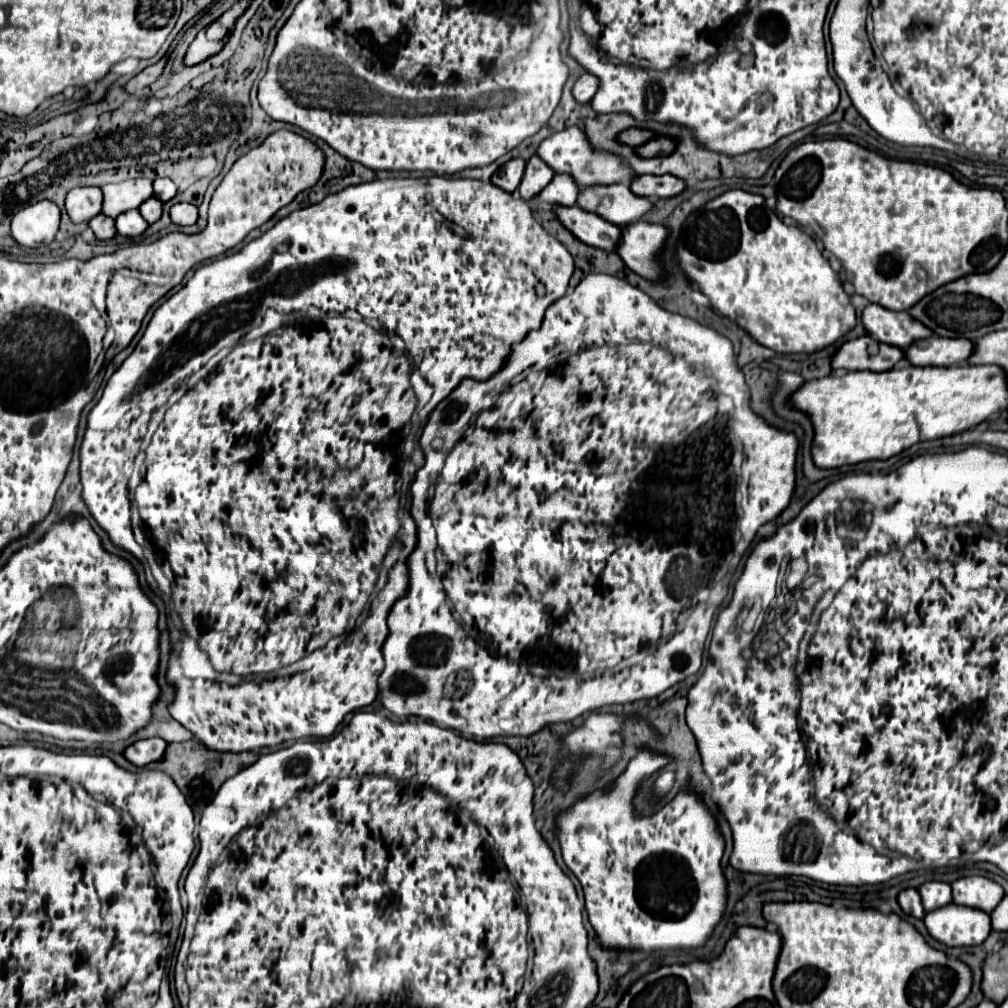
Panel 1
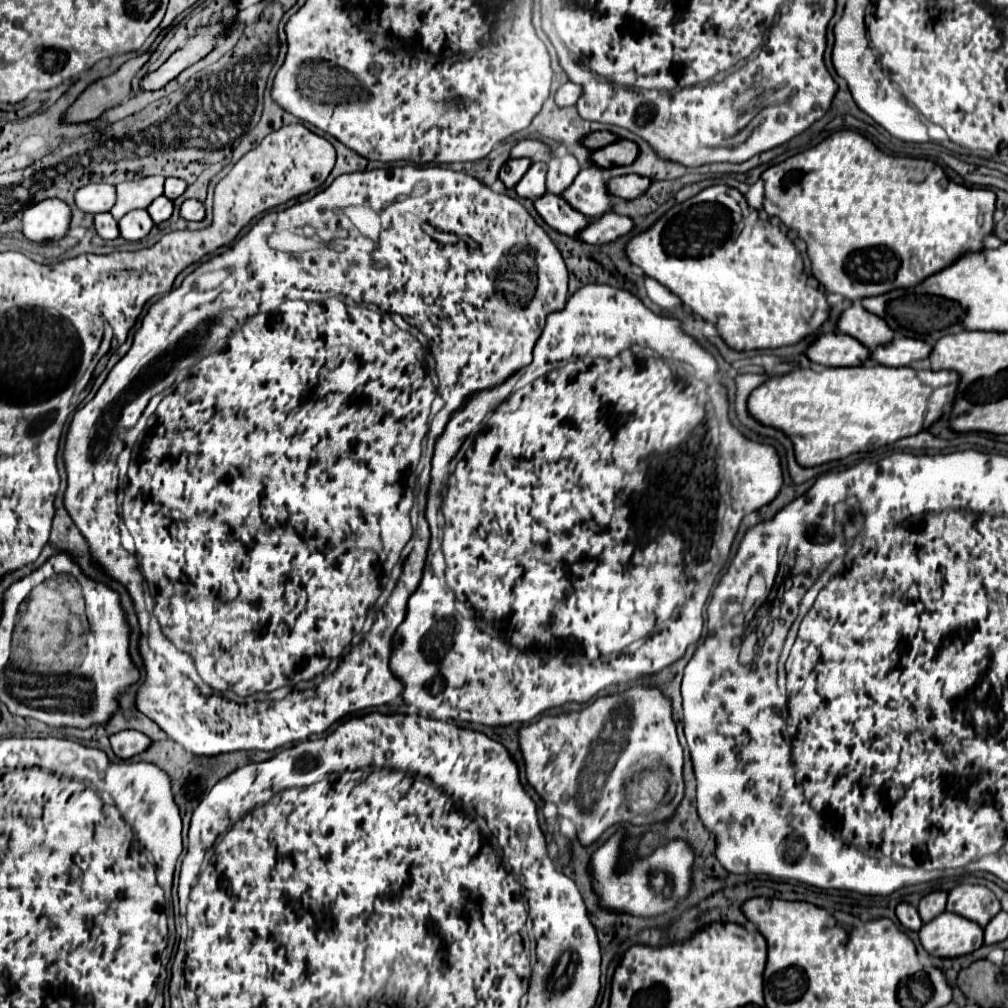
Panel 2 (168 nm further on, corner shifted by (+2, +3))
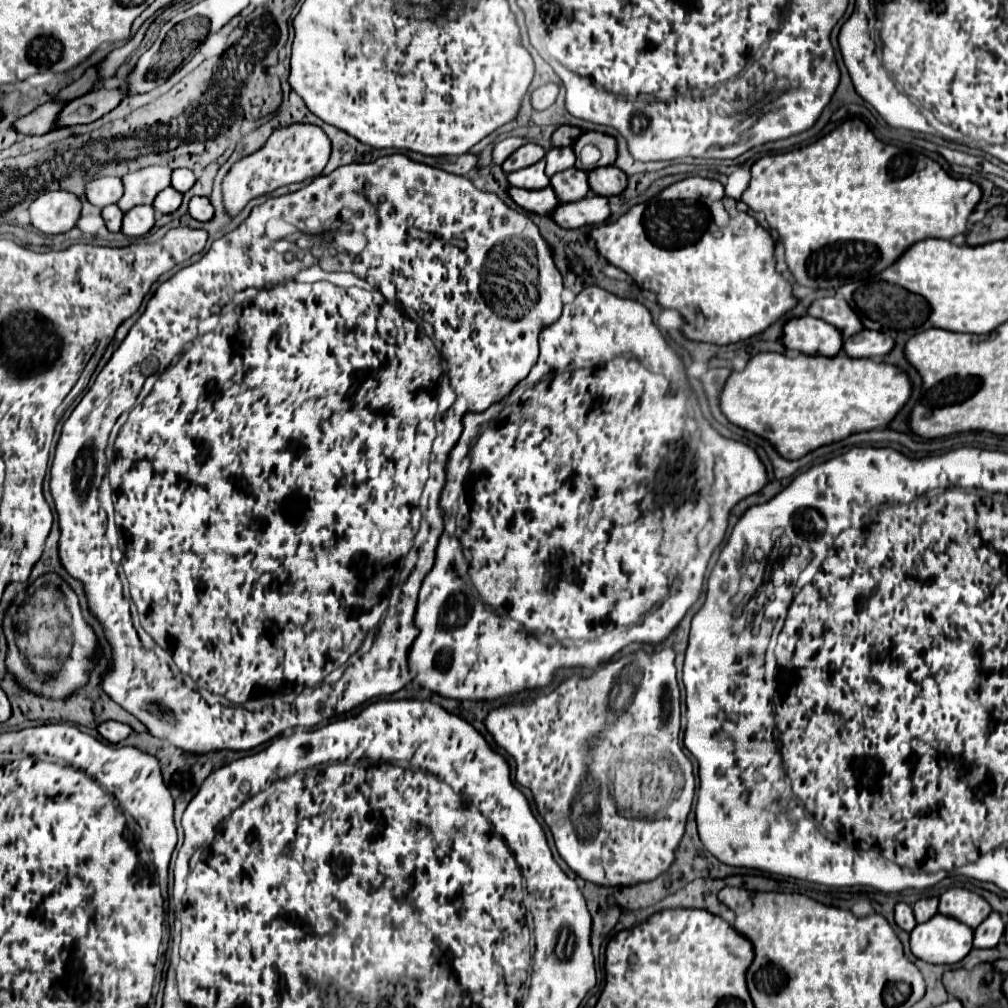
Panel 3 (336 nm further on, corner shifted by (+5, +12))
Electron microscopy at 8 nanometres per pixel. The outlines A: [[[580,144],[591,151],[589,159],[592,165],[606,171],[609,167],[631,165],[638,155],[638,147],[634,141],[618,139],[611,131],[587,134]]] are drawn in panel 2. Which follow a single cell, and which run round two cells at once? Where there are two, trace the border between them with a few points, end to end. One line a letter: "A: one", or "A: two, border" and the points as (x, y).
A: two, border (618, 139), (604, 145), (591, 151)

